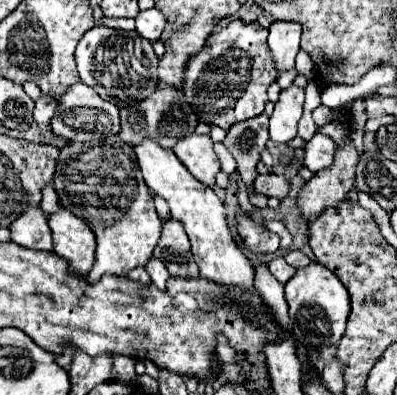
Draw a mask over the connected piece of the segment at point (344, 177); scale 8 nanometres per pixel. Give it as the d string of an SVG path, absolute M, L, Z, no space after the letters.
M352 141L346 145L336 145L332 165L318 171L300 191L298 205L306 221L312 221L324 209L334 207L348 197L348 191L354 185L356 161L358 153Z

